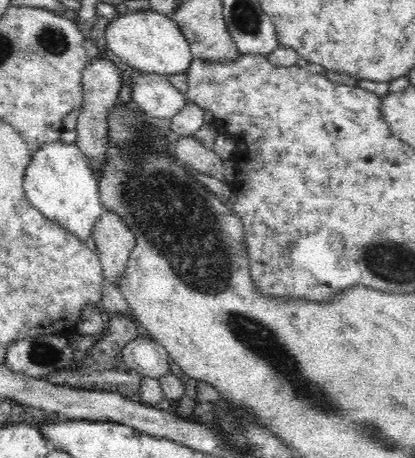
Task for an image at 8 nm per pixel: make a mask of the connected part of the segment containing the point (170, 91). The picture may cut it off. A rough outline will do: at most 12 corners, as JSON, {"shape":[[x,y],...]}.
{"shape":[[140,71],[132,100],[147,117],[176,117],[189,100],[169,76]]}

